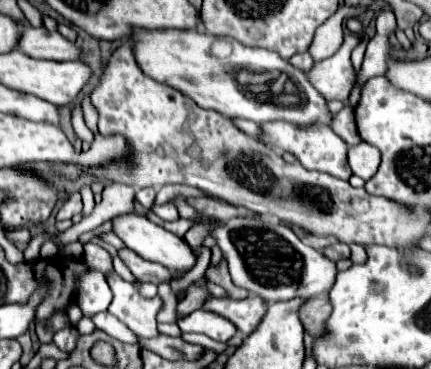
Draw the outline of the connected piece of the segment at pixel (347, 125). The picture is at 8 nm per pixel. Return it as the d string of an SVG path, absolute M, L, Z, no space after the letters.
M344 106L334 118L336 118L336 120L332 122L332 130L334 130L348 146L360 144L360 136L358 136L358 132L356 132L356 126L354 126L354 120L352 120L350 106Z

